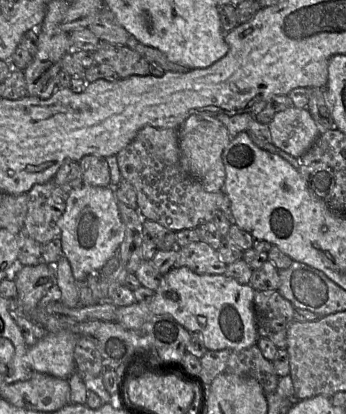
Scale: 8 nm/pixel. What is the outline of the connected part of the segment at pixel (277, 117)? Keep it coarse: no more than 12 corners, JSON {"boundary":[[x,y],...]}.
{"boundary":[[308,109],[275,114],[271,142],[297,159],[321,134]]}

